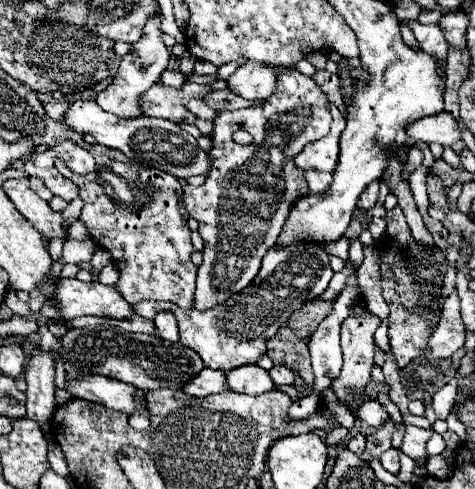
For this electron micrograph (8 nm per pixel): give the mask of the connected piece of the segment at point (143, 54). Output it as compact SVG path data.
M159 16L151 18L145 28L143 28L143 36L133 44L131 52L121 60L121 66L119 66L119 72L117 76L113 78L113 82L97 94L95 102L105 110L105 112L111 112L119 118L137 118L141 116L141 106L139 106L139 100L141 96L155 84L155 80L163 74L163 70L167 68L169 64L169 50L167 46L163 44L161 40L161 28L159 28Z

